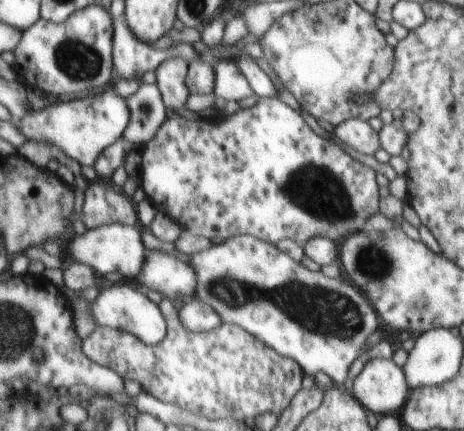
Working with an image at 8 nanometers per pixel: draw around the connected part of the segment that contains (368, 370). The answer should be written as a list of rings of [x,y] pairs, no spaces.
[[[368,358],[359,373],[352,377],[351,393],[359,405],[373,415],[391,415],[407,400],[407,383],[403,371],[389,359]]]

